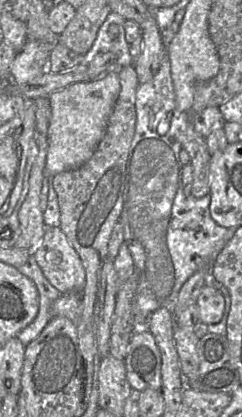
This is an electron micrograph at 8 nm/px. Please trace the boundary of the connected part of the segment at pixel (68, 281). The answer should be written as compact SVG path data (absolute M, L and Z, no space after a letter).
M47 226L32 256L46 279L61 294L82 293L85 269L75 249L59 227Z

